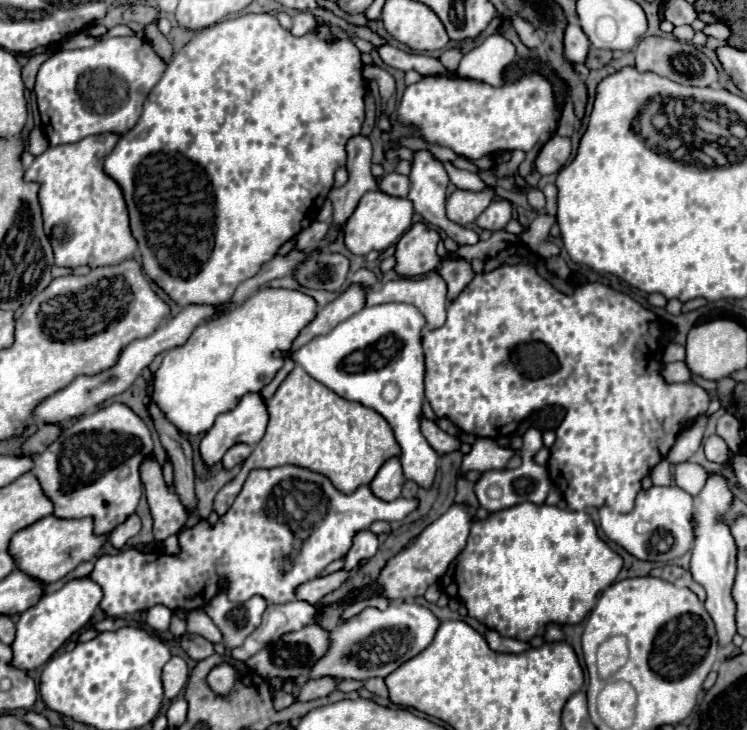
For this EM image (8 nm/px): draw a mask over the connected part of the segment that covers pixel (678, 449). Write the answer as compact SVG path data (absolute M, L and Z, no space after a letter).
M718 396L711 399L707 412L698 418L686 432L680 432L670 454L668 454L668 460L672 464L678 464L678 462L684 462L688 460L700 446L702 442L702 436L706 430L706 426L710 417L717 412L721 407L720 398Z

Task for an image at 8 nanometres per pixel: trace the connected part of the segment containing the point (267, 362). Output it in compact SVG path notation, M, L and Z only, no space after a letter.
M262 288L252 294L244 304L236 306L234 310L210 320L208 324L198 326L190 340L164 354L160 368L154 372L154 392L152 400L168 416L168 422L174 424L184 434L206 434L216 418L228 410L232 410L240 398L248 392L260 392L282 368L284 360L276 356L278 350L290 350L292 340L300 334L300 330L310 324L316 316L318 304L312 296L300 290L288 288Z

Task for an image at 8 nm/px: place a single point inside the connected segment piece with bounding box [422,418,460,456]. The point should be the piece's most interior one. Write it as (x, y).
(443, 444)

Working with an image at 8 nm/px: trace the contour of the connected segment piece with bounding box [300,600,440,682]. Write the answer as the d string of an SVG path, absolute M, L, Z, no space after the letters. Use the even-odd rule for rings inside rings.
M392 602L386 610L364 608L350 620L340 622L334 630L330 630L330 646L328 652L312 666L308 676L300 678L300 682L330 676L334 680L368 680L392 674L400 664L408 662L416 654L420 654L434 638L438 630L438 618L420 604L408 602Z

